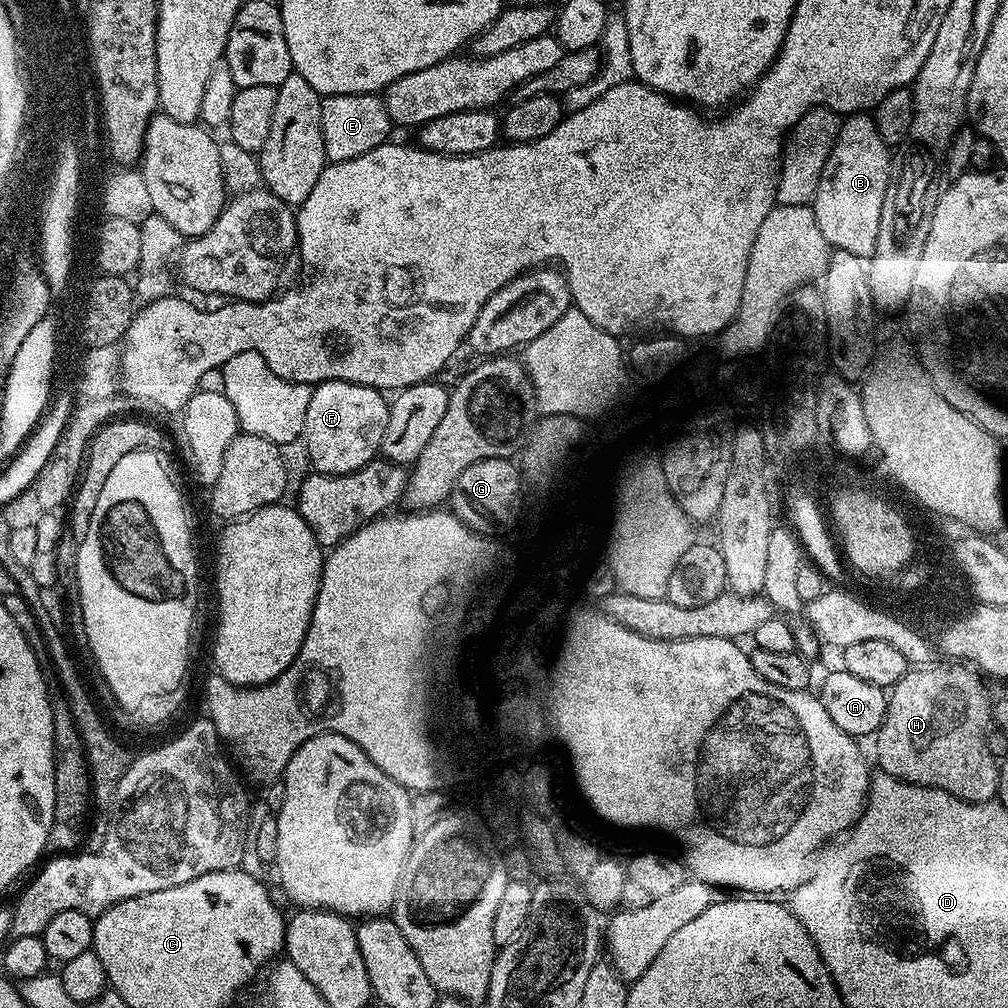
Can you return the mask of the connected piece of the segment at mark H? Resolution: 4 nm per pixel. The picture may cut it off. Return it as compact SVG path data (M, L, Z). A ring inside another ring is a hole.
M939 662L909 667L906 675L890 689L885 720L874 736L879 771L885 776L893 776L912 784L941 788L963 800L973 800L975 804L996 800L1000 769L997 757L992 757L988 749L988 724L990 728L988 692L974 673Z

